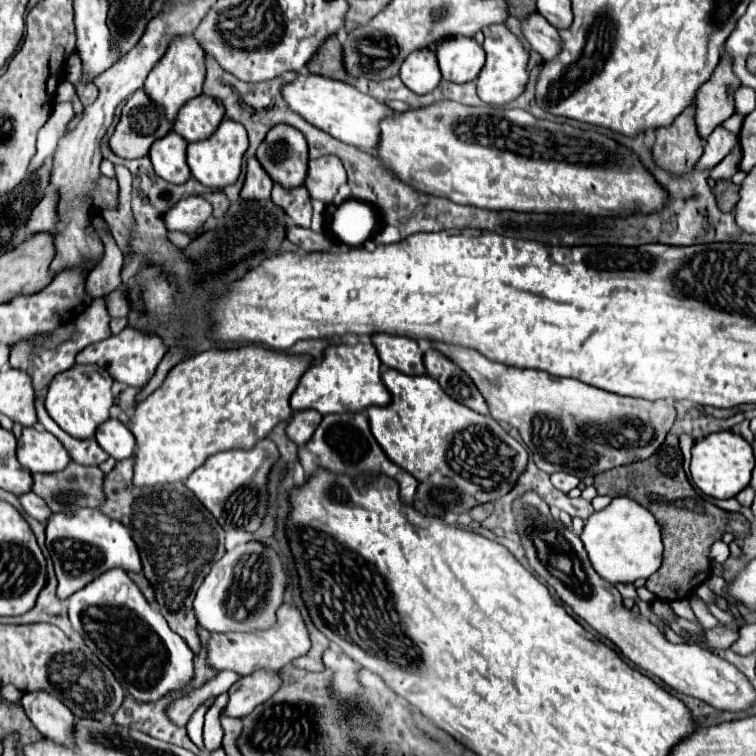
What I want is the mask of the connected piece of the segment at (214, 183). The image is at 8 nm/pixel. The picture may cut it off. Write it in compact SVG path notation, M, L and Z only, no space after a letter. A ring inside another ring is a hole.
M223 119L221 125L217 127L217 131L209 139L199 141L199 143L189 143L187 163L191 167L191 175L211 189L225 189L227 185L233 185L237 181L237 177L241 175L243 155L245 155L247 147L249 147L249 139L247 139L245 129L241 127L241 123Z

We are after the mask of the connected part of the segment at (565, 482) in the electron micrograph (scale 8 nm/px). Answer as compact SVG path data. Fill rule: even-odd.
M553 473L553 475L551 475L551 483L553 483L559 491L569 493L571 489L575 489L575 487L579 485L579 479L573 477L573 475L569 475L569 473Z

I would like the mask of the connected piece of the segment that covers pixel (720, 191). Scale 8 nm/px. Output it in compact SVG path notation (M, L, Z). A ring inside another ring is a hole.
M717 181L717 185L713 187L713 193L717 199L717 207L723 213L731 213L739 201L739 187L733 185L731 181Z

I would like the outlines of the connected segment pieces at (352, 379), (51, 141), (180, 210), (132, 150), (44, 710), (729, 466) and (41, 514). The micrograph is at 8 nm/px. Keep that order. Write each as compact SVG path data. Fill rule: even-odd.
M361 341L355 345L329 345L323 351L323 359L303 373L297 389L291 395L293 409L317 409L321 415L363 411L369 405L387 405L389 401L391 393L381 381L381 359L371 343Z
M59 103L53 105L53 113L45 127L39 130L39 141L36 143L36 154L30 161L28 172L40 168L47 157L51 157L57 149L59 137L65 133L67 123L73 119L73 105L71 103Z
M189 195L189 197L183 197L177 205L173 205L167 215L165 215L165 225L169 231L177 229L177 231L185 231L185 233L195 233L207 219L211 217L211 203L199 195Z
M141 89L141 91L135 91L127 99L127 103L125 103L125 107L121 111L121 119L115 125L115 131L113 131L111 139L109 139L109 147L111 147L111 151L115 155L125 157L125 159L145 157L149 153L151 145L157 139L165 137L169 131L171 131L171 127L169 127L169 121L165 119L165 115L163 115L163 109L159 105L155 105L153 101L149 101L149 97L145 95L145 91Z
M33 691L23 695L21 705L45 739L59 741L63 745L73 743L71 731L75 717L65 709L65 705L61 705L61 701L57 701L57 697L47 691Z
M719 431L695 441L693 459L691 459L691 479L693 483L709 497L731 499L741 489L745 489L751 481L751 471L755 469L755 455L751 443L747 443L741 435L731 431Z
M33 491L23 493L23 495L19 497L19 501L21 501L25 513L31 515L31 517L35 517L35 519L41 521L41 523L45 523L47 517L51 515L51 509L47 507L47 503L45 503L41 497L37 497Z

